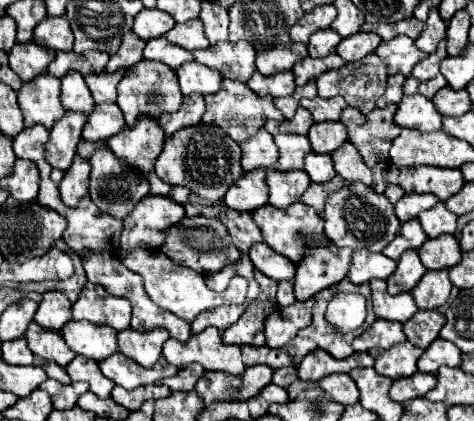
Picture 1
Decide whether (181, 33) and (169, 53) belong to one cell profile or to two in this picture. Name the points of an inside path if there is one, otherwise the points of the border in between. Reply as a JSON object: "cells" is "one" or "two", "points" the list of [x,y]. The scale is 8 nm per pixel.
{"cells":"two","points":[[165,36],[170,42],[178,44],[178,46],[181,46],[182,48],[185,48],[186,50],[189,50],[191,53],[193,53]]}

